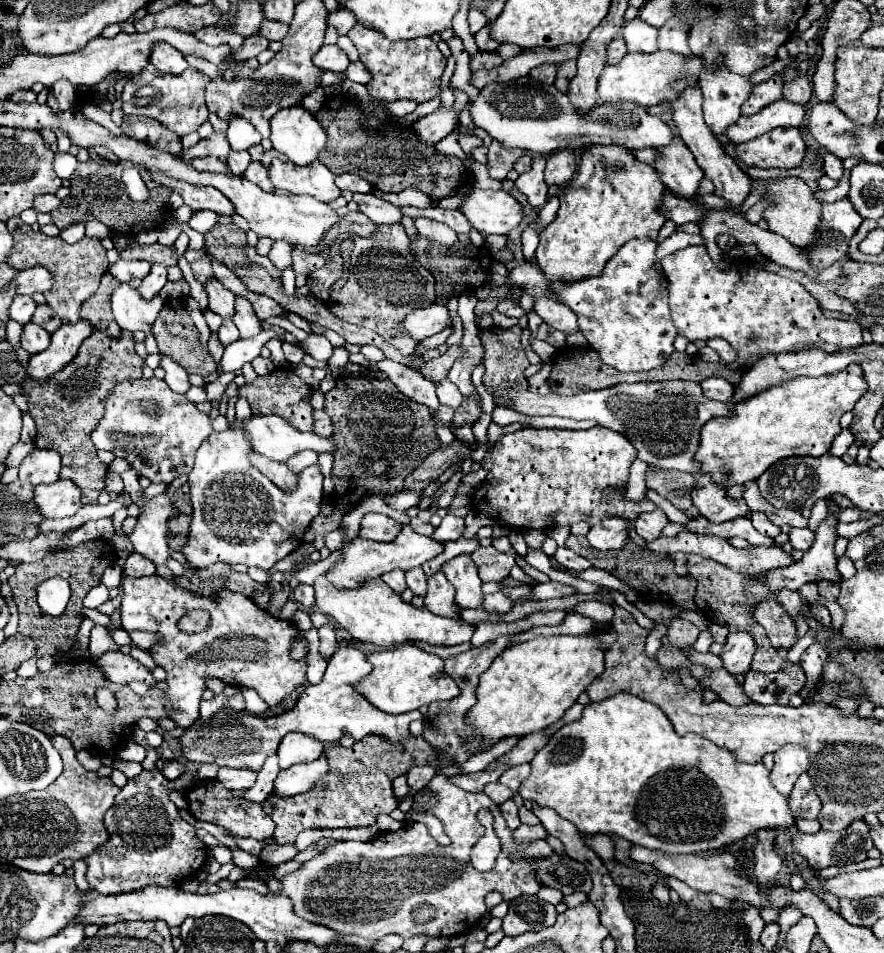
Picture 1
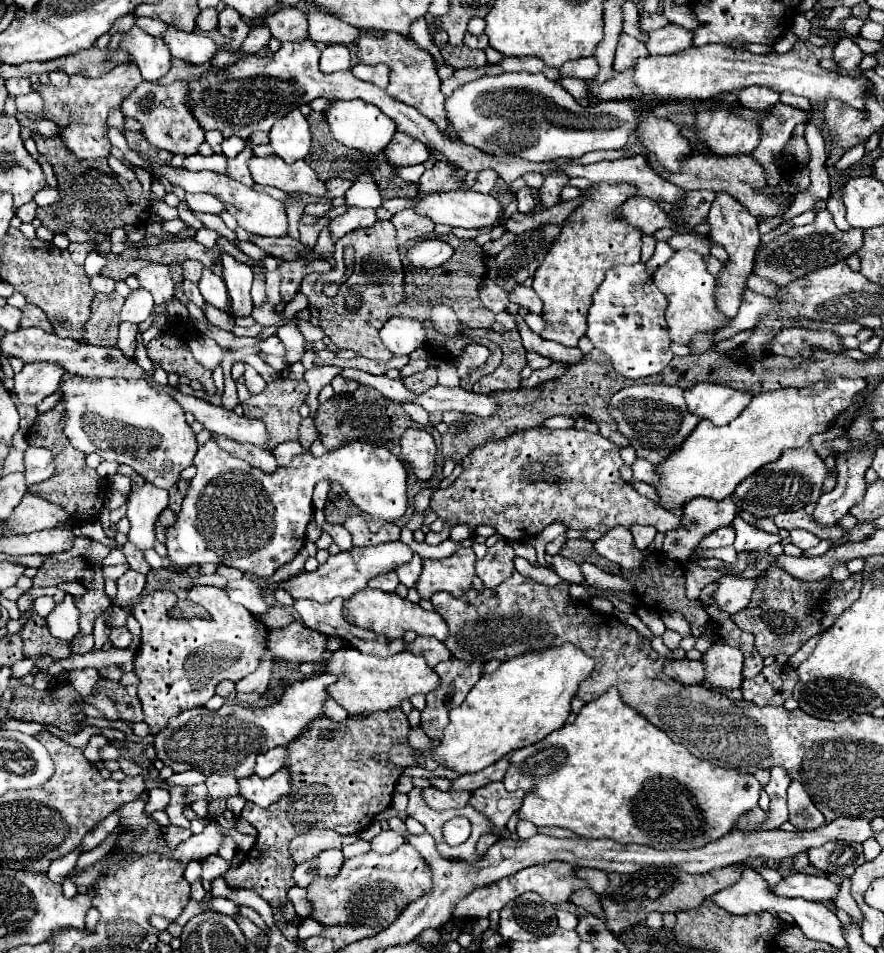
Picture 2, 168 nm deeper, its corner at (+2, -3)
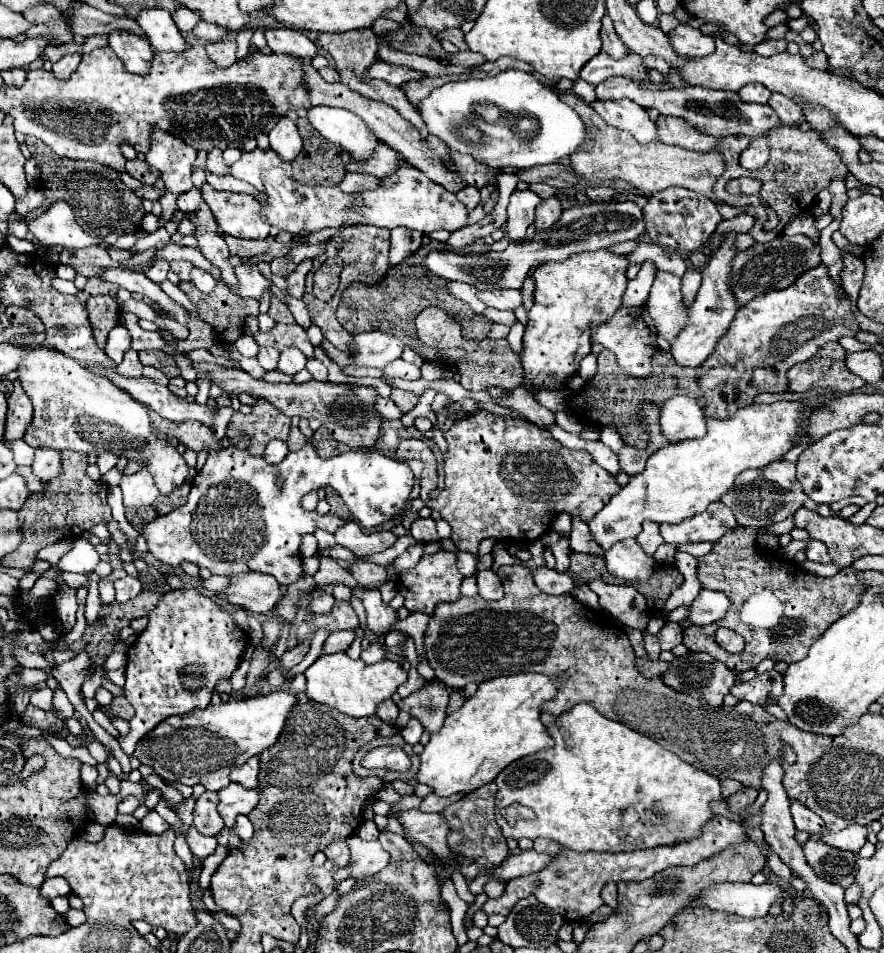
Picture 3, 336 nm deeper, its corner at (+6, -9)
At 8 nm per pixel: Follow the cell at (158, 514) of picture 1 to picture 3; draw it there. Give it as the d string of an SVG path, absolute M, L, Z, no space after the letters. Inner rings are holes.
M145 469L135 475L123 475L119 487L123 491L123 503L127 509L153 507L155 499L159 497L159 489L155 487L151 473Z

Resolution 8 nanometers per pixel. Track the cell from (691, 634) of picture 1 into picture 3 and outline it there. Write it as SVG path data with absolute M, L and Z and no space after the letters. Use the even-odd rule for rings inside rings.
M645 633L645 649L649 653L651 659L659 659L659 653L661 653L661 647L659 647L659 639L655 635L649 635Z

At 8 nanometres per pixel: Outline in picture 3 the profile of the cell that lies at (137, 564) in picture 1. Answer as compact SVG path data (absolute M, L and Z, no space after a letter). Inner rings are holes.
M123 577L119 581L115 581L115 593L117 593L117 603L125 603L133 597L137 597L141 593L141 581L135 577Z

